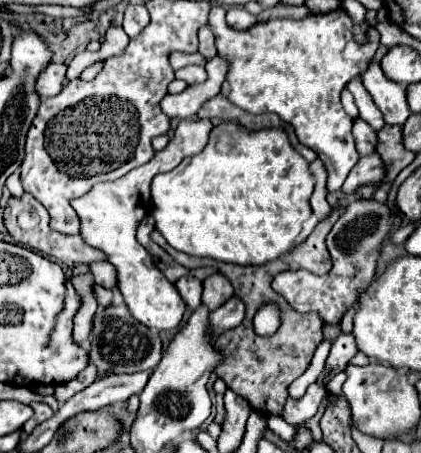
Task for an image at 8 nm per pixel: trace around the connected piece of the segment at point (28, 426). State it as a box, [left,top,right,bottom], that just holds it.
[23,403,53,433]

